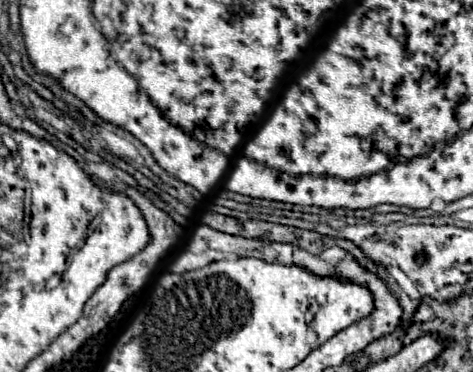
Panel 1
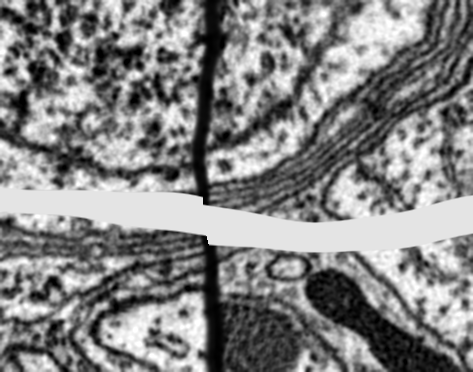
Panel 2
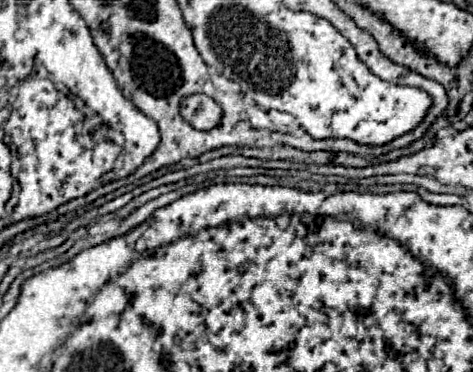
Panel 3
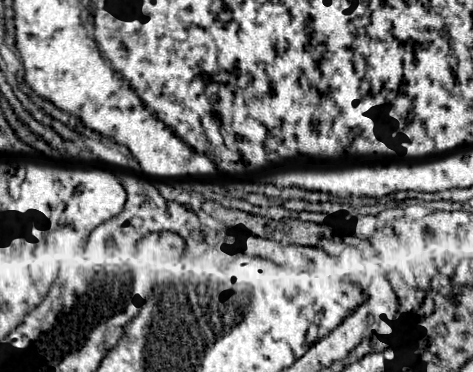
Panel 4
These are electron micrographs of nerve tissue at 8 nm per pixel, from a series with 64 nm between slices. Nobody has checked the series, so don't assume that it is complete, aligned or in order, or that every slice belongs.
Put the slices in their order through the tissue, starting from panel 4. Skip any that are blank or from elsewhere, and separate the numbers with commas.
4, 1, 2, 3

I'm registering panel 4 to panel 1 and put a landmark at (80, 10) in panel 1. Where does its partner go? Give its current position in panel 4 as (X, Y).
(79, 21)

